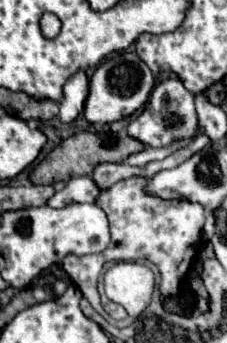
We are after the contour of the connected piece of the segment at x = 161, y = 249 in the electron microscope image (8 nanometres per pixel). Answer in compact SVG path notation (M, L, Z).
M132 176L104 190L100 198L96 200L96 204L102 210L106 210L106 216L110 220L110 228L112 228L110 246L98 254L86 254L86 256L68 254L62 262L68 276L80 288L84 298L94 306L94 310L116 326L124 326L124 322L116 322L104 312L104 308L100 306L98 290L96 290L98 276L100 276L104 262L108 260L150 260L160 270L162 296L176 296L180 280L188 272L192 258L196 256L196 246L200 242L200 234L206 222L204 208L200 204L194 204L188 200L164 200L164 198L158 198L156 194L150 194L146 186L148 186L148 178Z

